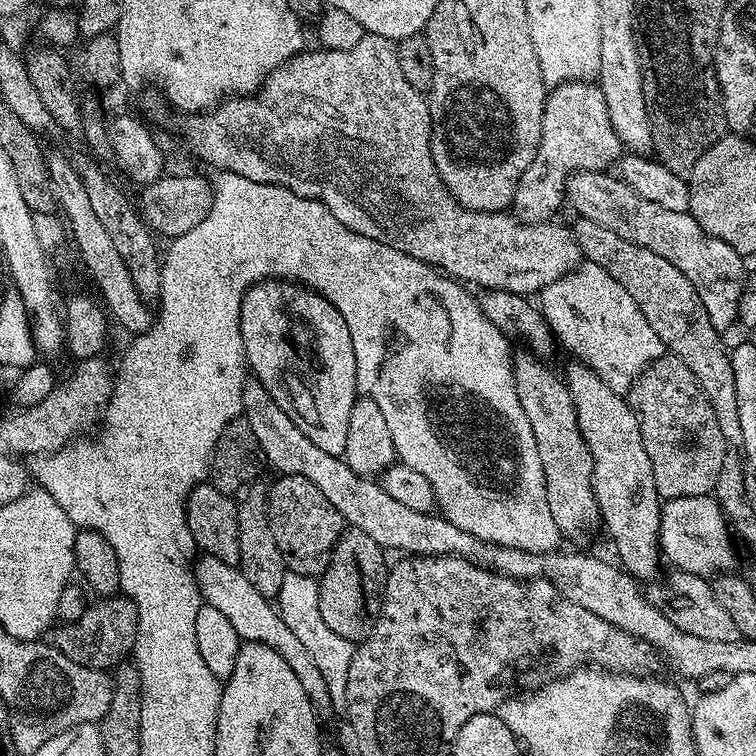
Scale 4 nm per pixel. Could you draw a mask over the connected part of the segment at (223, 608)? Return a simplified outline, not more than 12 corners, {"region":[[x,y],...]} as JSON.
{"region":[[204,554],[194,571],[203,603],[241,641],[265,644],[298,674],[317,709],[322,672],[277,605],[237,565]]}

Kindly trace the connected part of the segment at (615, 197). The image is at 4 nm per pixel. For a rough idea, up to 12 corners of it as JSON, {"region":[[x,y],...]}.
{"region":[[611,171],[566,204],[674,262],[715,328],[737,323],[745,257]]}

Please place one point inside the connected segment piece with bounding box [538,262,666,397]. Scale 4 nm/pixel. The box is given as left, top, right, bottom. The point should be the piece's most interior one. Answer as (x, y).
(586, 310)

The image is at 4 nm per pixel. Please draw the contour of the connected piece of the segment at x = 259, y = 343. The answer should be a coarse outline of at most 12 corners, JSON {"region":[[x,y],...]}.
{"region":[[259,280],[240,307],[251,375],[343,457],[354,342],[326,297]]}

